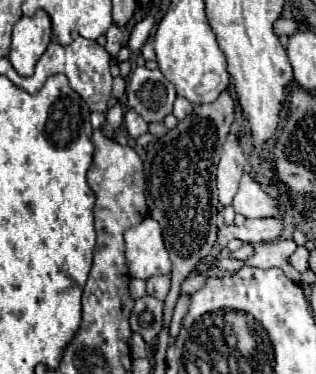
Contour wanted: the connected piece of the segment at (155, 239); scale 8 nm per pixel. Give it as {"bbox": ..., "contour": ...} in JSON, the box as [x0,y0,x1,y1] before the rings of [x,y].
{"bbox":[125,217,171,279],"contour":[[[147,217],[139,225],[125,231],[125,263],[129,275],[135,279],[149,279],[153,275],[169,275],[171,261],[161,239],[161,227]]]}

